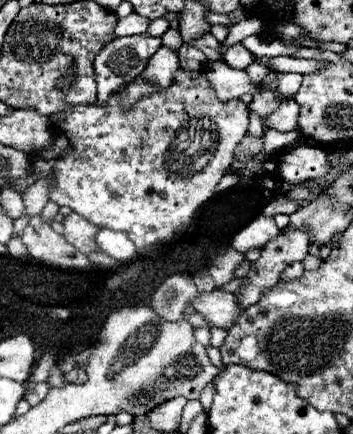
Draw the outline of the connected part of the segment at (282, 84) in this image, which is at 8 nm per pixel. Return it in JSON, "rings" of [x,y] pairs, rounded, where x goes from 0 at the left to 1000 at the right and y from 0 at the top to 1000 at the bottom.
{"rings":[[[785,166],[785,212],[802,221],[830,221],[853,198],[853,171],[802,171]]]}

